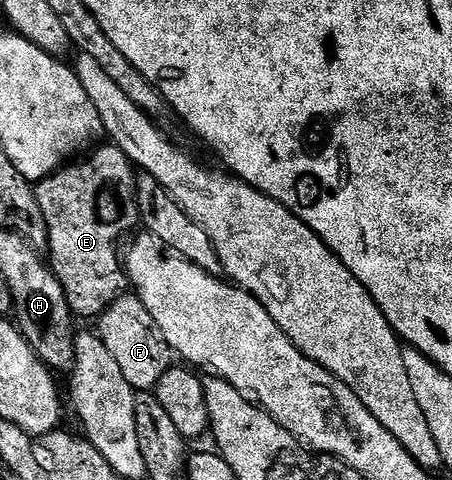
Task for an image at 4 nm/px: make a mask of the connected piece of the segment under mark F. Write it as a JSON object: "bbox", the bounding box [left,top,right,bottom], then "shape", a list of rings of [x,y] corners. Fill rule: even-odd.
{"bbox":[97,293,173,392],"shape":[[[124,293],[109,304],[97,320],[97,334],[105,341],[105,349],[117,361],[121,373],[125,373],[125,381],[135,388],[136,392],[151,391],[165,377],[165,373],[173,365],[171,346],[165,341],[165,333],[153,321],[149,309],[134,293]]]}

